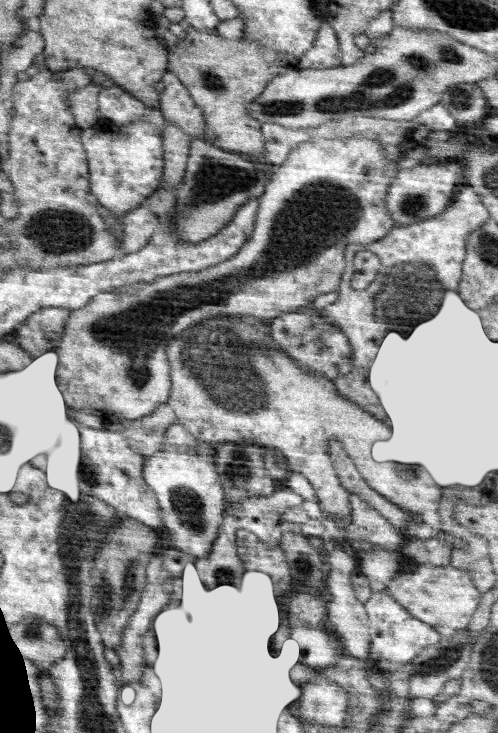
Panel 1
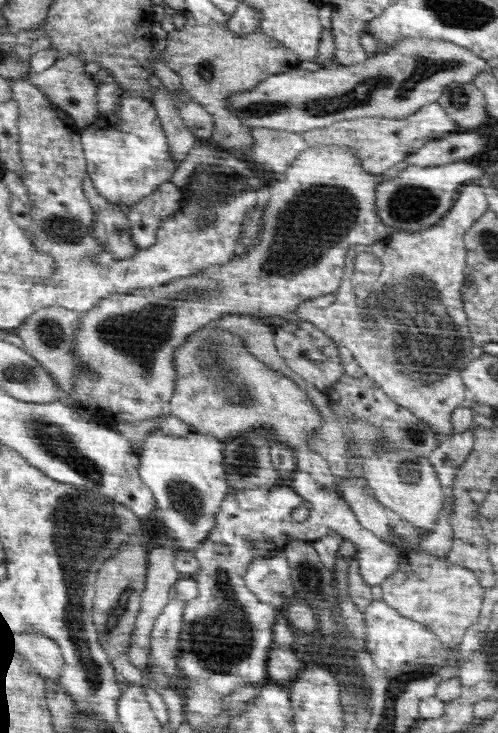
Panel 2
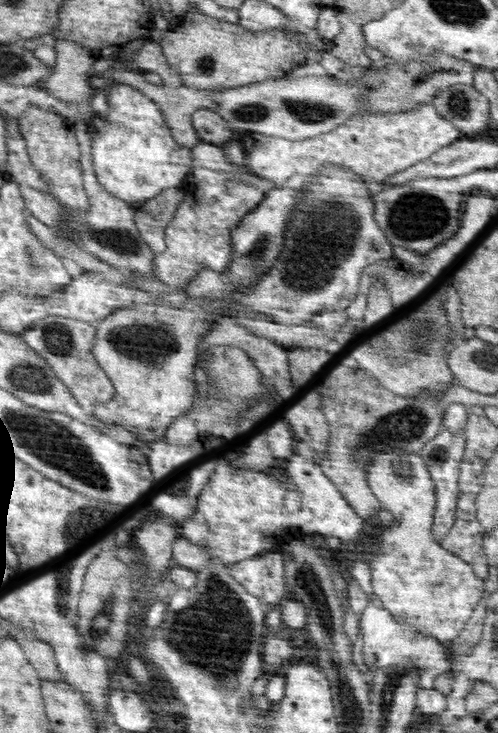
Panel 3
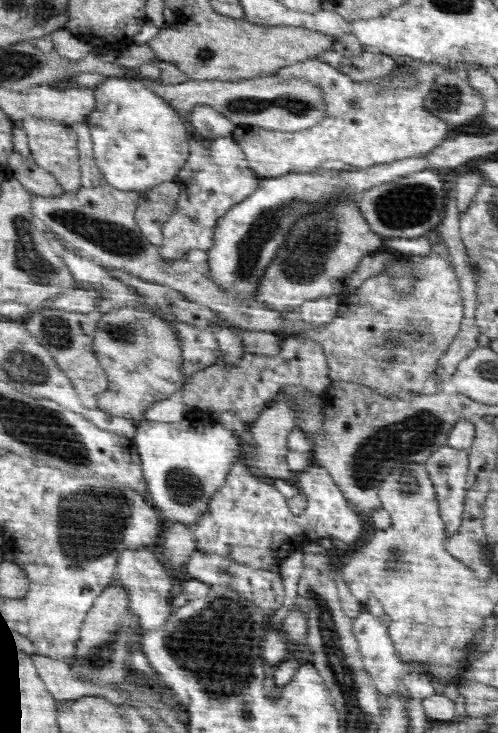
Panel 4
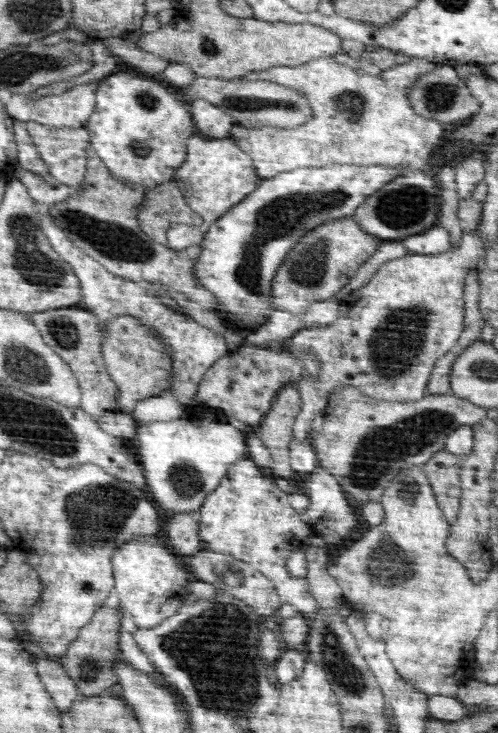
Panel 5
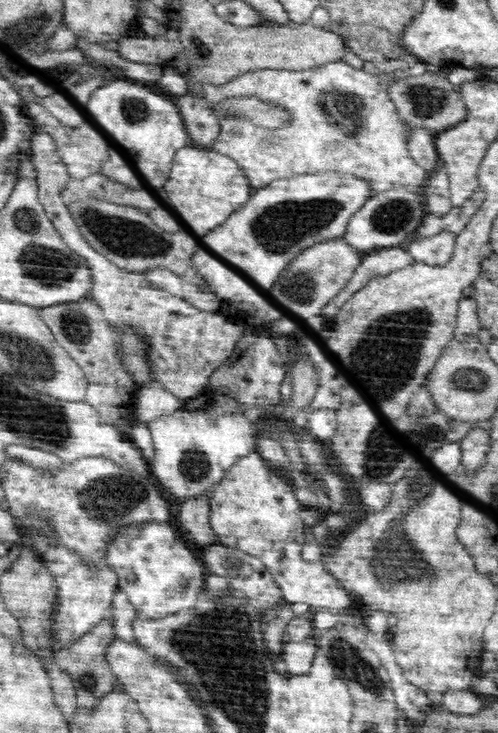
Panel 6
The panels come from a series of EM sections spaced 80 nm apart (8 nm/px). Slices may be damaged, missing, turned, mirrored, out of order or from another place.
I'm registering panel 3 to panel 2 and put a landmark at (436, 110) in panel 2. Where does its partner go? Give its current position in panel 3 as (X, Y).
(440, 116)

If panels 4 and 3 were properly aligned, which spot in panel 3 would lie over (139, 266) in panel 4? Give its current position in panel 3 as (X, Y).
(145, 273)

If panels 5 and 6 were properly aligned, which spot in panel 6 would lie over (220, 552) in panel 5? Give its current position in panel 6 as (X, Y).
(226, 545)

